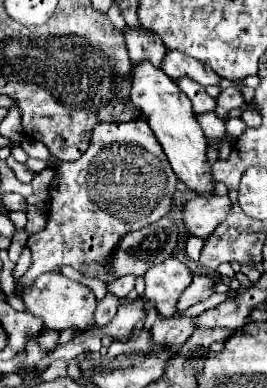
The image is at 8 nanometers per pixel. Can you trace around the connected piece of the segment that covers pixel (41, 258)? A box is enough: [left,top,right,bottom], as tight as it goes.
[20,119,176,285]

